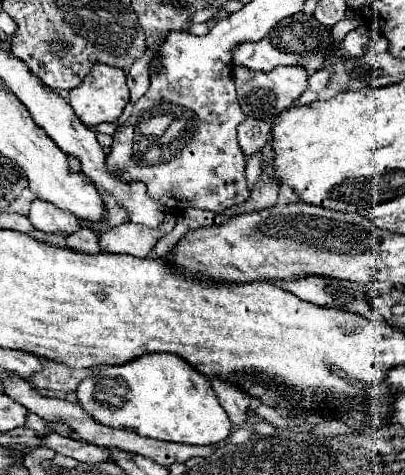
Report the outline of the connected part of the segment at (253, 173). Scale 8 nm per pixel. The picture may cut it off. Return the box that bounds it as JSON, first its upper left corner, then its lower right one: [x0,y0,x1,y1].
[246,153,262,189]

